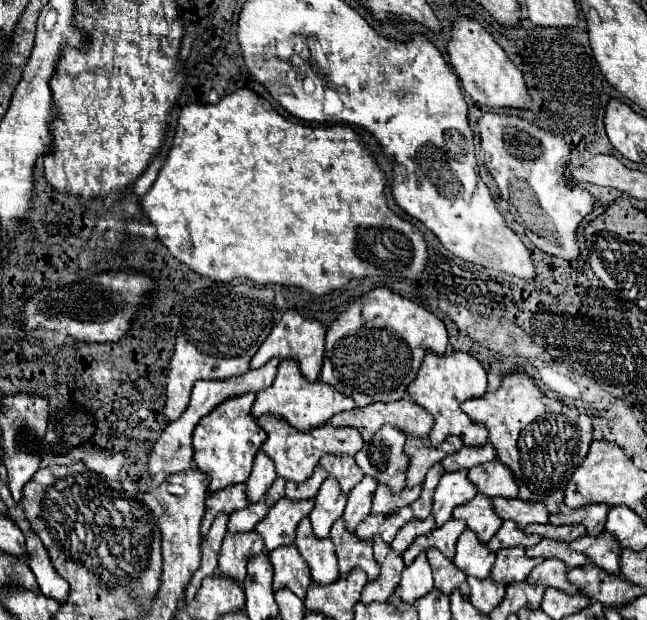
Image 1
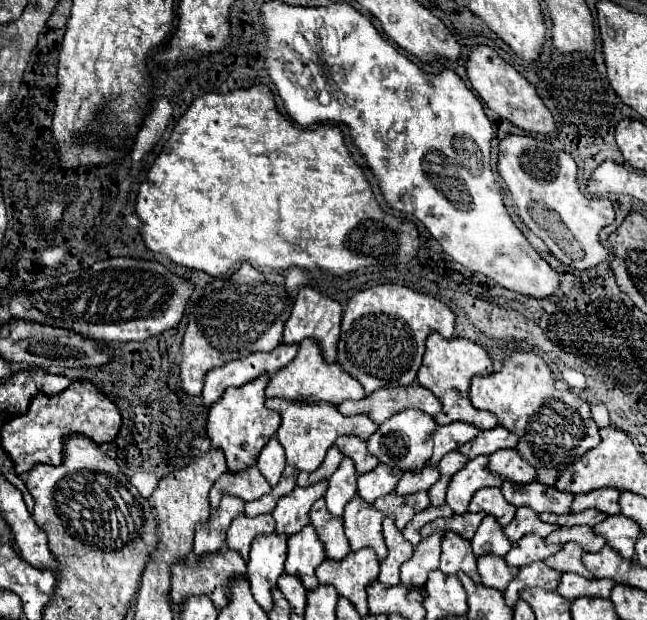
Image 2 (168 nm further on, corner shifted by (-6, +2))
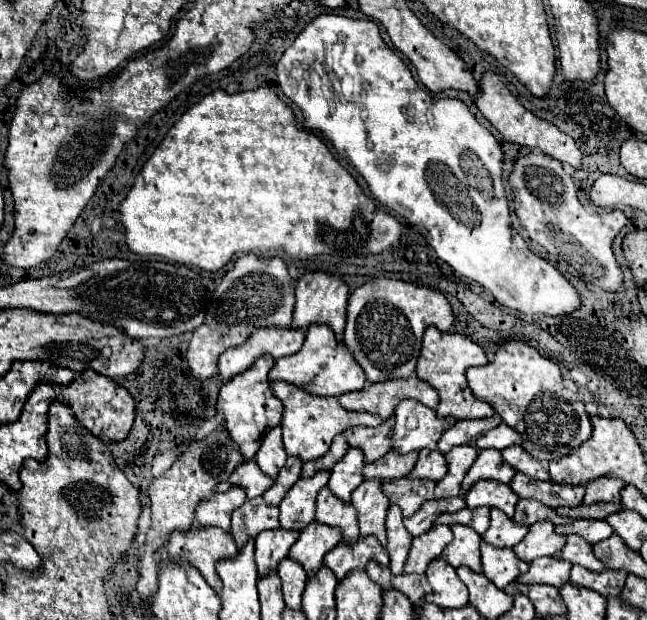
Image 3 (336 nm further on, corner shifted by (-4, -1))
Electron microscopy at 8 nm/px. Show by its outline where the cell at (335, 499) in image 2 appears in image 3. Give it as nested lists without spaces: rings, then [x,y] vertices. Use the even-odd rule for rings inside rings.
[[[350,447],[348,453],[332,467],[328,487],[344,503],[350,503],[352,491],[364,481],[362,467],[364,467],[364,453],[360,449],[354,449],[354,447]]]

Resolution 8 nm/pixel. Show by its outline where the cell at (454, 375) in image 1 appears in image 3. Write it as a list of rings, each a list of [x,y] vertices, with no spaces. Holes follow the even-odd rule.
[[[428,327],[422,341],[422,351],[416,365],[416,375],[424,381],[428,381],[440,395],[440,405],[436,409],[438,417],[456,417],[456,419],[484,419],[492,417],[494,409],[472,395],[468,383],[466,383],[466,369],[472,365],[486,365],[486,353],[478,343],[472,339],[458,335],[458,333],[442,333],[436,327]]]

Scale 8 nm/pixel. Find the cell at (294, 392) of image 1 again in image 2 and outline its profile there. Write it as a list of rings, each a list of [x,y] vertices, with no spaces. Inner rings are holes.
[[[314,342],[298,344],[296,358],[278,374],[274,374],[266,386],[266,398],[286,398],[294,402],[328,402],[328,404],[342,404],[344,400],[362,400],[364,388],[348,378],[348,374],[338,364],[322,362],[322,354],[318,354],[318,346]]]

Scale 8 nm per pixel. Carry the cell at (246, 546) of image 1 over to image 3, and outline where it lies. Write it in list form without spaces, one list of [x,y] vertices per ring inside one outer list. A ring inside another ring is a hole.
[[[262,497],[246,499],[242,507],[238,507],[232,513],[232,527],[230,533],[234,535],[234,541],[238,547],[248,541],[248,537],[256,537],[260,531],[266,529],[278,529],[278,507],[268,505]]]

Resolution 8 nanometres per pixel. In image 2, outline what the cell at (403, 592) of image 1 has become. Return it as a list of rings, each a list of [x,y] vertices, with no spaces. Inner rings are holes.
[[[436,532],[414,548],[414,556],[406,564],[402,564],[402,578],[400,578],[402,586],[422,588],[426,584],[428,574],[438,568],[442,536],[444,536],[442,532]]]

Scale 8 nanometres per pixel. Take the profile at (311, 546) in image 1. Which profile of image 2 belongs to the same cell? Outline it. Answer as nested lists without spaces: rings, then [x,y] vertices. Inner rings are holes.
[[[324,498],[314,502],[310,510],[310,526],[314,526],[328,560],[342,560],[350,552],[350,546],[346,546],[346,536],[342,534],[342,520],[330,518]]]

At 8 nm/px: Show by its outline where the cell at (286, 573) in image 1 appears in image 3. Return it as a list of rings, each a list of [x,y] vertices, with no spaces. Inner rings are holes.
[[[312,521],[302,529],[298,541],[290,547],[290,557],[302,563],[308,577],[312,577],[320,569],[324,555],[330,549],[334,549],[340,541],[342,541],[340,529]]]

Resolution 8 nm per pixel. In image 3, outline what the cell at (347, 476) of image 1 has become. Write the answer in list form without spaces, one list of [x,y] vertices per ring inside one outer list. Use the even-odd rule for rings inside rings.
[[[394,415],[382,421],[378,427],[350,427],[342,435],[348,439],[350,447],[358,447],[364,451],[366,463],[372,463],[392,449],[392,427]]]

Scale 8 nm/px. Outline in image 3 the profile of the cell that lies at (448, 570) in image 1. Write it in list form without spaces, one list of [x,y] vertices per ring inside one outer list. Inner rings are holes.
[[[452,525],[454,541],[444,547],[442,557],[452,565],[460,567],[466,565],[476,573],[482,573],[480,563],[480,541],[482,537],[468,525]]]

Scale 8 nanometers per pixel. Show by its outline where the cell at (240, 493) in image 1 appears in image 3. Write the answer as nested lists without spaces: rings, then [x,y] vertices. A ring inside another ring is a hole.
[[[248,459],[236,467],[236,471],[230,475],[230,479],[226,483],[218,485],[218,491],[228,491],[230,487],[242,487],[246,491],[248,499],[254,499],[254,497],[262,495],[272,483],[274,483],[274,479],[264,475],[264,471],[256,465],[254,459]]]

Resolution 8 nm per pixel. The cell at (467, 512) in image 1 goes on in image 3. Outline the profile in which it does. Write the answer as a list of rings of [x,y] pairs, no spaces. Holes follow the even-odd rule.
[[[480,481],[480,483],[474,483],[468,493],[466,493],[466,505],[470,509],[474,507],[496,507],[496,509],[502,509],[508,517],[514,515],[514,507],[518,503],[518,495],[504,483],[496,483],[496,481]]]

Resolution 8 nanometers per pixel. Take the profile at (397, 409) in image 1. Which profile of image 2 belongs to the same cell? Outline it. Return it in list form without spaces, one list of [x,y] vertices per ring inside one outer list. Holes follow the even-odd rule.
[[[414,384],[408,388],[380,388],[374,394],[364,396],[362,402],[342,402],[342,406],[338,406],[340,414],[344,416],[364,414],[378,424],[406,408],[418,408],[430,416],[438,416],[442,404],[430,390]]]

